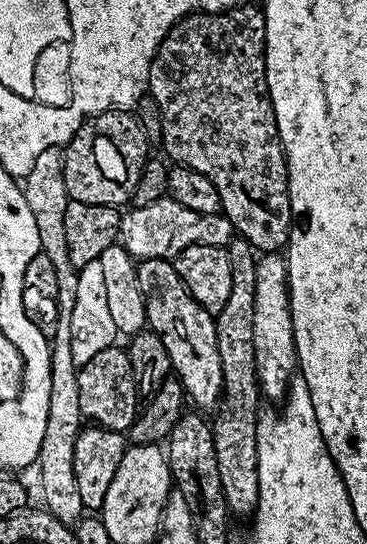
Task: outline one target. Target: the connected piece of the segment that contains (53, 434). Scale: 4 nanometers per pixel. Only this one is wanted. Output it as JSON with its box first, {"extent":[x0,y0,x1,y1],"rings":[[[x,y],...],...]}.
{"extent":[21,146,85,527],"rings":[[[58,146],[45,148],[33,168],[29,168],[26,178],[21,182],[25,200],[33,212],[37,223],[40,251],[49,256],[53,269],[57,272],[57,292],[59,293],[59,324],[50,339],[51,347],[51,387],[49,388],[49,416],[45,420],[45,436],[41,436],[41,448],[37,459],[39,466],[39,490],[43,493],[42,505],[57,520],[74,527],[84,515],[81,495],[77,493],[77,480],[73,476],[73,444],[77,444],[79,431],[85,425],[81,412],[81,402],[77,397],[77,376],[79,371],[73,360],[71,347],[71,317],[73,304],[77,300],[77,280],[79,270],[69,260],[69,244],[65,244],[65,208],[68,204],[65,188],[65,168],[63,150]]]}

